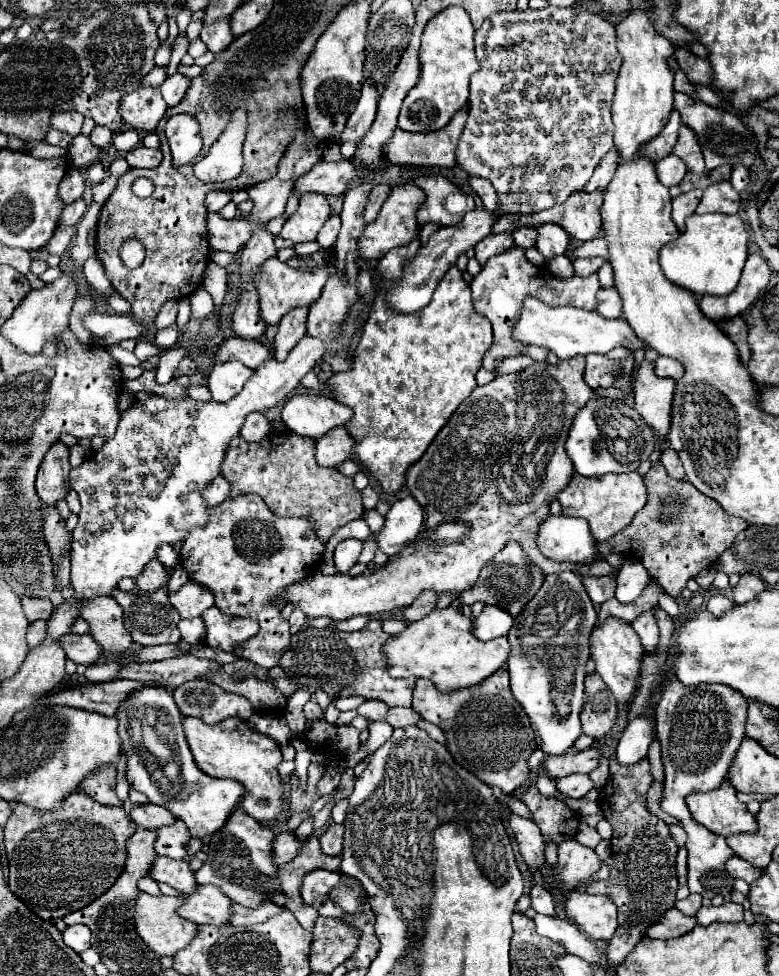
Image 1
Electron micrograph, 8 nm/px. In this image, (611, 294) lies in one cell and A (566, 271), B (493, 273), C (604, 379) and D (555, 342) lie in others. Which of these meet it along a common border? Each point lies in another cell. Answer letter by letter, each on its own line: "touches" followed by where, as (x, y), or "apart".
A: apart
B: touches (595, 299)
C: apart
D: touches (606, 317)

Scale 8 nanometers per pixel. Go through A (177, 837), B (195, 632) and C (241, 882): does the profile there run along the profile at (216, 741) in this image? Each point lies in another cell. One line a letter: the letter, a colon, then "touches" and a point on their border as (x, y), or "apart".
A: apart
B: apart
C: touches (251, 816)

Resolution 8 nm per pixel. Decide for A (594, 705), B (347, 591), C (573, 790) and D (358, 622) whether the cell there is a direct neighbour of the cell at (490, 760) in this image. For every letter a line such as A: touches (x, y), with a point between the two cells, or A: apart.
A: apart
B: apart
C: apart
D: apart

